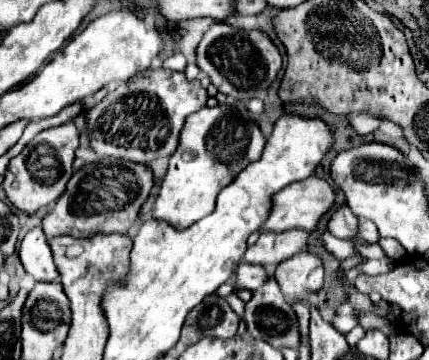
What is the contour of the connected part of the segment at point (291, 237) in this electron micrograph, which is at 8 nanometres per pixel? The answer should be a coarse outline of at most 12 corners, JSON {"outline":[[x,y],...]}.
{"outline":[[306,231],[262,233],[246,263],[274,269],[306,247]]}

